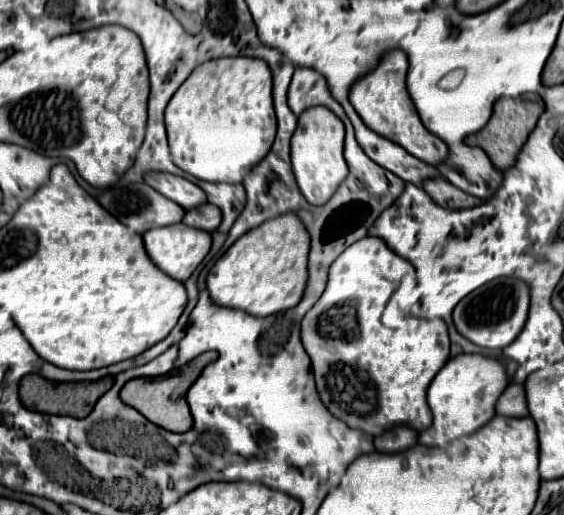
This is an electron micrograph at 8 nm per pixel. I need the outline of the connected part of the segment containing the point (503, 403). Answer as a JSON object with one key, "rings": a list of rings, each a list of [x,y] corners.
{"rings":[[[511,383],[503,395],[497,401],[497,415],[507,417],[527,417],[527,399],[525,399],[525,387],[519,383]]]}

